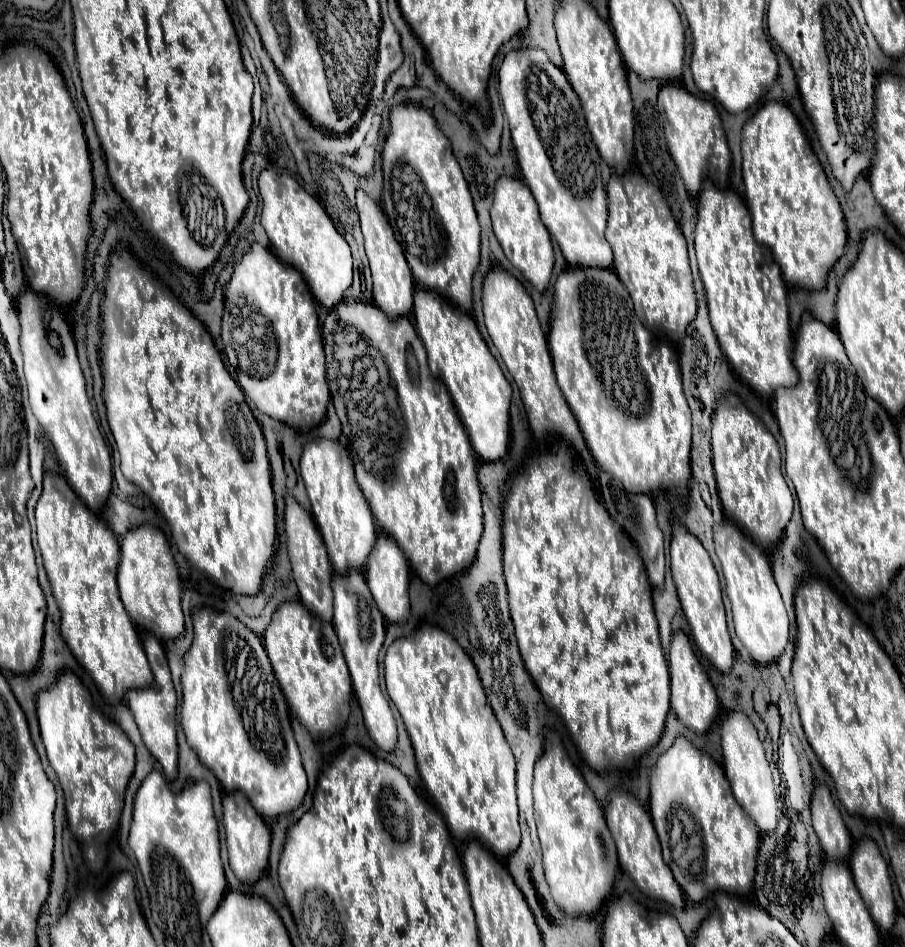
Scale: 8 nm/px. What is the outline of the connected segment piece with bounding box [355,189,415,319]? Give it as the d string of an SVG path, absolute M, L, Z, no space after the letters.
M357 189L355 193L355 205L361 217L361 229L365 237L365 251L369 257L371 273L373 273L373 301L379 305L379 309L389 317L397 319L401 315L407 315L411 311L411 299L413 299L413 275L405 261L405 255L401 251L401 245L395 239L395 233L377 201L373 201L363 189Z

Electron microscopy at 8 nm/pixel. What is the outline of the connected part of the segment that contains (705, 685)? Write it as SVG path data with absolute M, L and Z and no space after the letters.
M677 631L673 635L667 661L669 661L669 673L671 673L671 707L677 715L677 719L691 731L705 733L713 725L715 717L719 715L719 699L715 695L715 689L713 689L705 669L701 667L699 659L695 657L695 651L693 651L691 641L685 635L685 631Z

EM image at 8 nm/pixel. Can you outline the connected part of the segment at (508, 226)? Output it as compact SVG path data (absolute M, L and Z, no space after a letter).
M507 175L497 179L493 205L491 205L491 221L493 221L495 237L501 243L507 259L525 275L525 279L535 289L545 291L551 279L551 269L553 269L553 247L551 247L549 231L539 217L535 197L531 195L529 187L519 179L513 179Z

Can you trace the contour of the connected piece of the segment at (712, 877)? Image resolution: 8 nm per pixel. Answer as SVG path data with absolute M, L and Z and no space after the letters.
M677 737L675 743L663 755L659 755L657 763L649 769L649 785L649 811L661 841L663 859L671 867L673 877L683 893L695 903L703 901L715 889L735 893L737 897L751 893L761 835L753 819L743 811L743 807L739 807L739 803L731 795L731 785L727 783L721 765L717 765L707 753L693 747L685 737Z

